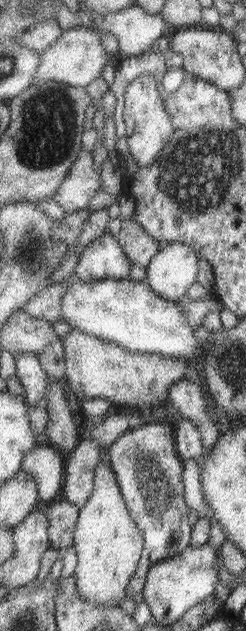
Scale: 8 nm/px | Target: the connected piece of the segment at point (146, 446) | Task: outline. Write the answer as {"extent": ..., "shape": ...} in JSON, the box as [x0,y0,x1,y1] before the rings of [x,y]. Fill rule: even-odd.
{"extent":[109,421,194,598],"shape":[[[149,421],[130,429],[109,447],[109,460],[117,474],[127,507],[145,534],[143,557],[127,590],[131,598],[144,590],[151,566],[179,555],[191,545],[194,524],[189,518],[192,509],[185,501],[185,463],[175,440],[174,426],[166,421]]]}

